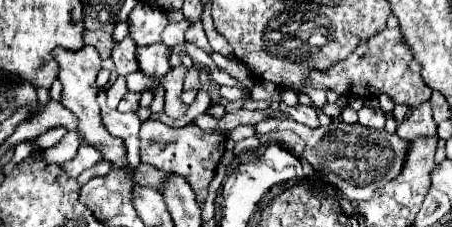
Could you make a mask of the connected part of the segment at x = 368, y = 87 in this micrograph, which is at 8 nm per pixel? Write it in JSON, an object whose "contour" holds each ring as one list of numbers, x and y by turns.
{"contour":[[383,29,371,43,359,45,353,55,345,61,333,65,329,73,313,73,313,87,331,87,337,95,389,95,393,103,407,103,409,107,417,107,431,97,431,89,421,79,421,67,413,61,409,47,405,45,399,29]]}

